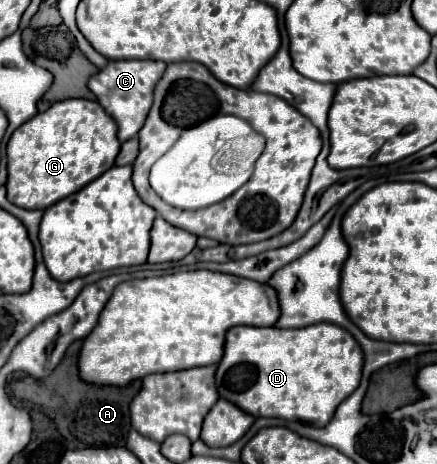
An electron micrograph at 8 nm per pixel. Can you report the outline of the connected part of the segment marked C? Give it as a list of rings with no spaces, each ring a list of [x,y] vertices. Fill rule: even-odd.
[[[109,60],[109,64],[89,80],[89,90],[97,96],[103,110],[117,122],[119,134],[139,134],[151,110],[153,90],[165,68],[167,64],[159,60]]]

